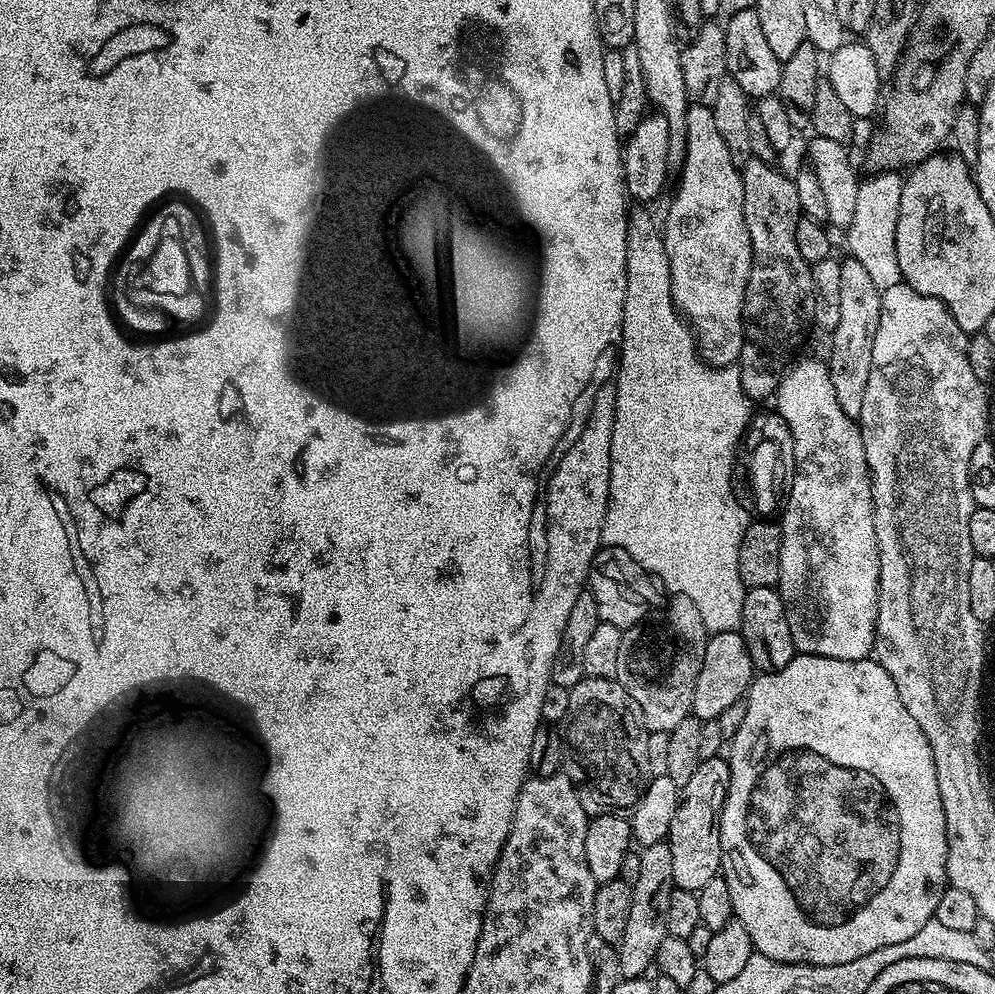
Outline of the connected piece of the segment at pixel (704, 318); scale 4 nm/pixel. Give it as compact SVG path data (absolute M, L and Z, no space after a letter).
M692 104L689 107L686 114L686 142L684 162L679 169L680 185L668 208L668 217L662 220L672 297L676 311L691 327L700 357L715 368L727 368L739 361L744 345L744 295L752 269L752 243L750 230L746 230L741 169L734 162L730 150L726 150L726 138L722 138L722 130L718 130L718 122L707 104Z

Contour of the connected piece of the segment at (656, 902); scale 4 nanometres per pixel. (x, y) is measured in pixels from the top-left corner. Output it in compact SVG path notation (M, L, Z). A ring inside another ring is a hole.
M668 843L655 844L640 852L642 867L638 882L632 884L630 902L630 922L626 922L626 934L622 934L618 951L620 954L620 974L624 978L640 978L644 971L655 965L658 946L662 938L669 936L666 926L666 910L670 910L670 894L673 890L674 870Z

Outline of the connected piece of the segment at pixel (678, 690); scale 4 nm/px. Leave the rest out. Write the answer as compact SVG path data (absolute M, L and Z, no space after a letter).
M673 595L671 599L672 601L667 601L666 604L669 612L667 617L668 622L672 624L672 636L678 634L676 648L680 648L680 664L676 664L676 668L672 668L672 672L668 672L668 680L652 680L652 684L636 684L636 632L633 628L623 629L622 646L618 650L618 670L615 679L619 680L620 685L628 691L630 698L634 698L634 702L638 702L638 706L642 710L644 727L649 732L670 733L674 730L674 726L678 726L678 722L682 722L682 718L690 715L694 698L694 682L698 682L698 670L702 670L702 658L706 658L706 642L710 635L702 622L702 614L698 614L698 606L694 606L694 602L690 602L690 598Z

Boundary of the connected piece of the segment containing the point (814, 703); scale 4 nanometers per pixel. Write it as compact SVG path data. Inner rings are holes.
M797 654L790 662L786 662L786 666L773 672L757 675L746 693L746 718L742 726L738 726L738 734L730 737L726 759L732 777L724 809L720 815L720 866L726 886L730 886L733 917L740 920L742 926L746 926L746 934L750 934L750 942L759 955L787 964L838 966L842 962L854 962L854 958L863 958L865 954L871 954L873 950L878 950L882 946L894 946L894 942L906 942L906 938L918 934L918 930L922 930L922 926L926 926L926 922L935 917L938 898L942 898L948 884L948 867L946 866L948 835L946 834L946 814L942 806L942 794L938 794L938 774L934 770L934 754L930 750L930 742L926 742L926 734L922 734L922 726L914 722L910 710L906 710L906 706L902 703L902 698L898 695L898 686L894 686L894 678L890 678L890 674L886 674L886 670L876 663L875 659L843 660L842 658Z

